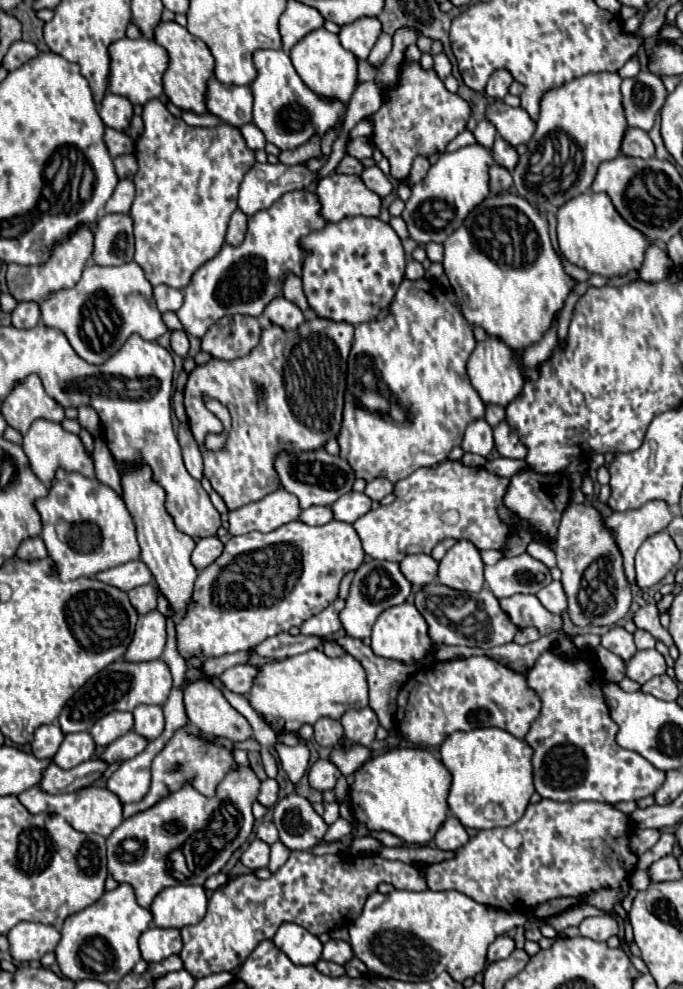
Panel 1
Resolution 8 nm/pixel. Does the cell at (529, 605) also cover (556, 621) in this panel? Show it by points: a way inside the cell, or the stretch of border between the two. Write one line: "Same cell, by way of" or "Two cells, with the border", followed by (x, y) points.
Same cell, by way of (543, 619)

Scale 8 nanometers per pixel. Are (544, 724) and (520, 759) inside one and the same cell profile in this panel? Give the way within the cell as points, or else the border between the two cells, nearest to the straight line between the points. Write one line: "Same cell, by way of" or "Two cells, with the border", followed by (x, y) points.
Two cells, with the border (524, 739), (524, 742), (526, 742), (526, 744), (528, 744), (528, 746), (530, 746), (530, 748), (532, 748), (533, 750), (532, 774), (535, 791)

